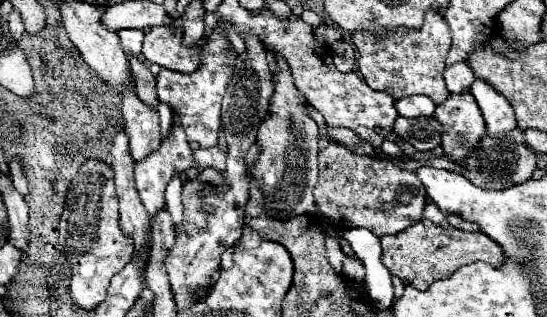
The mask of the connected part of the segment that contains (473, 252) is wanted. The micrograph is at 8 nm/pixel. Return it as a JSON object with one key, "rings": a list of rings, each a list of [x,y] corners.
{"rings":[[[431,201],[425,207],[425,217],[417,221],[413,227],[405,229],[403,233],[397,235],[385,235],[381,237],[383,245],[383,255],[381,261],[383,265],[397,275],[401,281],[409,281],[419,291],[425,291],[433,281],[445,279],[453,275],[459,267],[475,261],[485,261],[489,265],[501,265],[503,263],[503,251],[499,251],[499,245],[491,241],[485,233],[467,233],[459,231],[449,225],[447,217],[431,205]]]}

